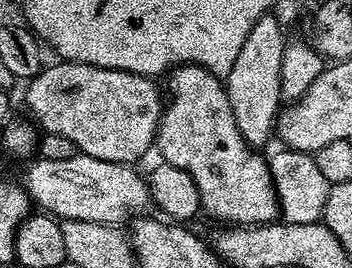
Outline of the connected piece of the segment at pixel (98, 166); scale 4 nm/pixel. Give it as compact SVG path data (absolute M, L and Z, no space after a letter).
M80 153L75 157L67 157L67 161L47 161L40 157L33 161L23 178L25 192L36 206L37 203L41 206L38 208L42 212L58 220L74 219L117 225L122 222L120 219L140 216L144 212L141 210L150 206L149 184L143 175L133 171L137 169L132 166L99 161Z

